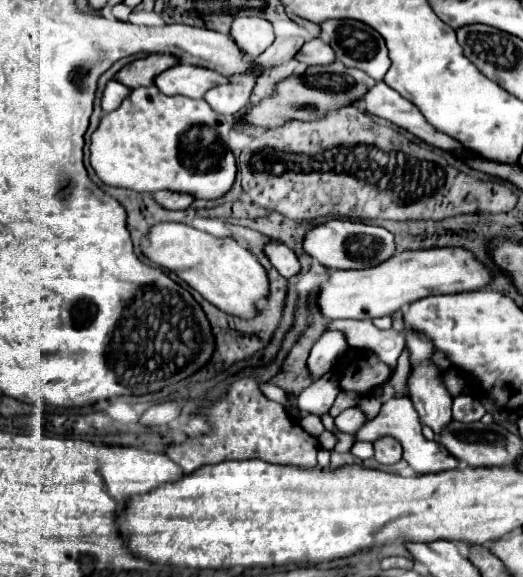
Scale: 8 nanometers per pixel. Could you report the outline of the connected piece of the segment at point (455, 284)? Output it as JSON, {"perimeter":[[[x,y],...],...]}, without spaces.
{"perimeter":[[[430,248],[430,250],[408,250],[394,254],[384,264],[364,270],[336,270],[320,286],[318,310],[326,320],[336,318],[358,318],[372,320],[378,316],[394,314],[396,310],[408,308],[412,302],[436,296],[436,294],[458,294],[470,290],[482,290],[490,284],[490,272],[474,260],[472,252],[464,248]]]}

